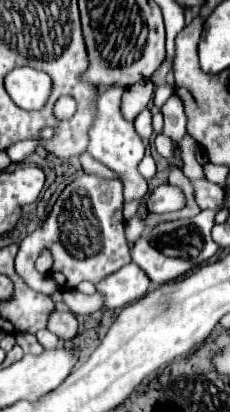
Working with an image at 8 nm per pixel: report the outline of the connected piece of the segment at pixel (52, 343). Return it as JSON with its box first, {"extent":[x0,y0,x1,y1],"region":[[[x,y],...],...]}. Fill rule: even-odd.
{"extent":[36,329,60,349],"region":[[[48,329],[38,331],[38,333],[36,333],[36,337],[38,337],[38,341],[42,343],[42,347],[44,347],[44,349],[52,349],[52,347],[56,347],[56,345],[58,345],[58,341],[60,341],[60,339],[58,339],[54,333],[50,333]]]}

